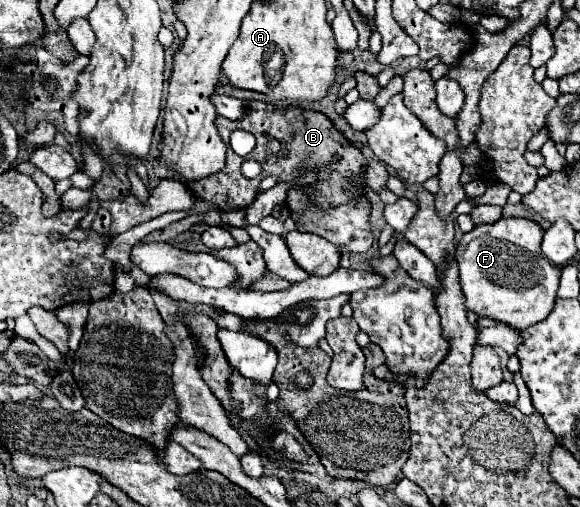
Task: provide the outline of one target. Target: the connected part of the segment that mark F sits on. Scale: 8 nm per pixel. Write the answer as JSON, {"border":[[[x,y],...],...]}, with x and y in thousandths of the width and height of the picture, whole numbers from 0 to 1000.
{"border":[[[862,430],[852,442],[821,446],[807,462],[800,462],[786,485],[783,509],[793,525],[793,560],[803,584],[803,611],[814,611],[828,627],[838,623],[869,635],[890,651],[903,651],[924,635],[934,635],[955,607],[966,552],[966,529],[945,517],[945,509],[931,493],[934,462],[938,454],[910,430]]]}

